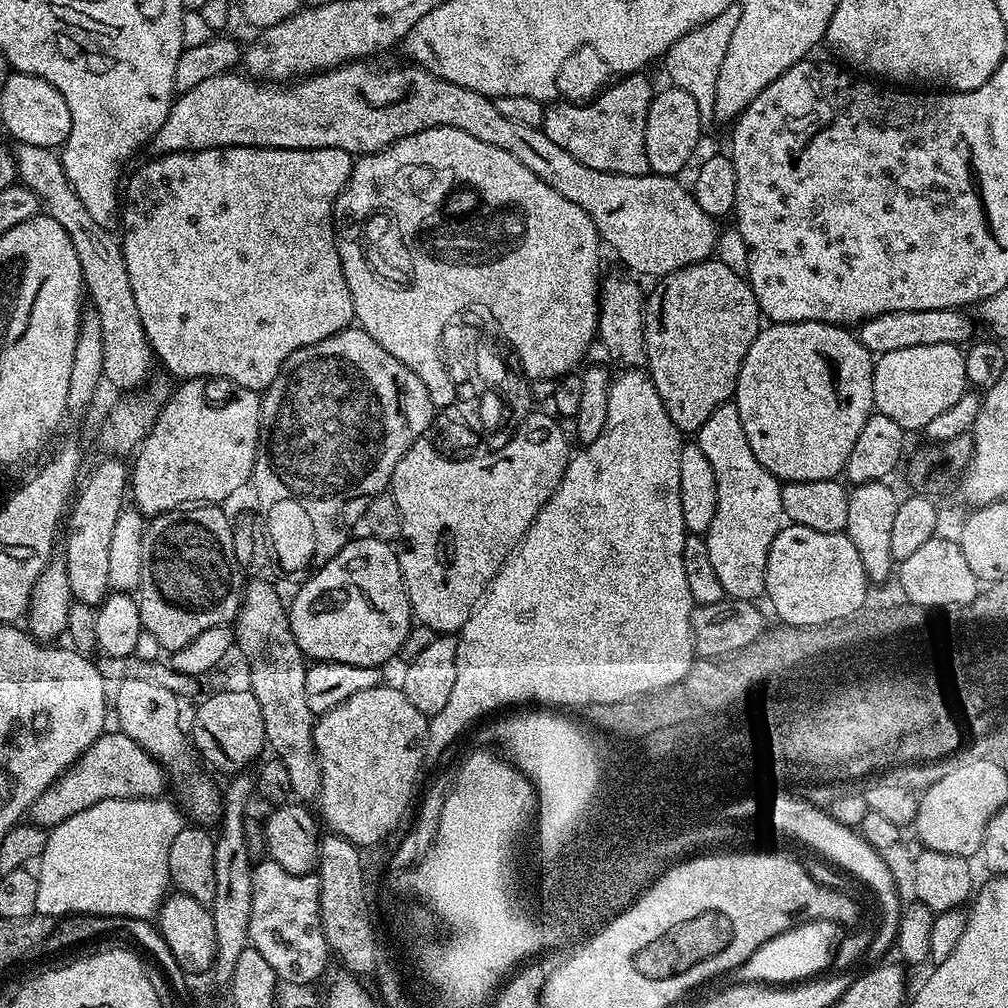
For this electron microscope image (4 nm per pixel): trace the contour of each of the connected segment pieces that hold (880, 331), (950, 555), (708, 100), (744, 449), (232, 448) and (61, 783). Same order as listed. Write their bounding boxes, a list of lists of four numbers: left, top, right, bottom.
[[858,308,977,357],[898,538,982,610],[662,3,740,117],[695,402,786,601],[130,379,261,516],[31,730,166,830]]

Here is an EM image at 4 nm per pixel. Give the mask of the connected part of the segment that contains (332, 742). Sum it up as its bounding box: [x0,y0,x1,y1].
[312,687,429,850]

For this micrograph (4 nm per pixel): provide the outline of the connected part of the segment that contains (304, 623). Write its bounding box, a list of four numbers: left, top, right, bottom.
[288,536,414,668]

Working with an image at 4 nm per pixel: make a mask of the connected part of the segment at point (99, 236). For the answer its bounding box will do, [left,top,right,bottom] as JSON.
[14,143,154,390]

